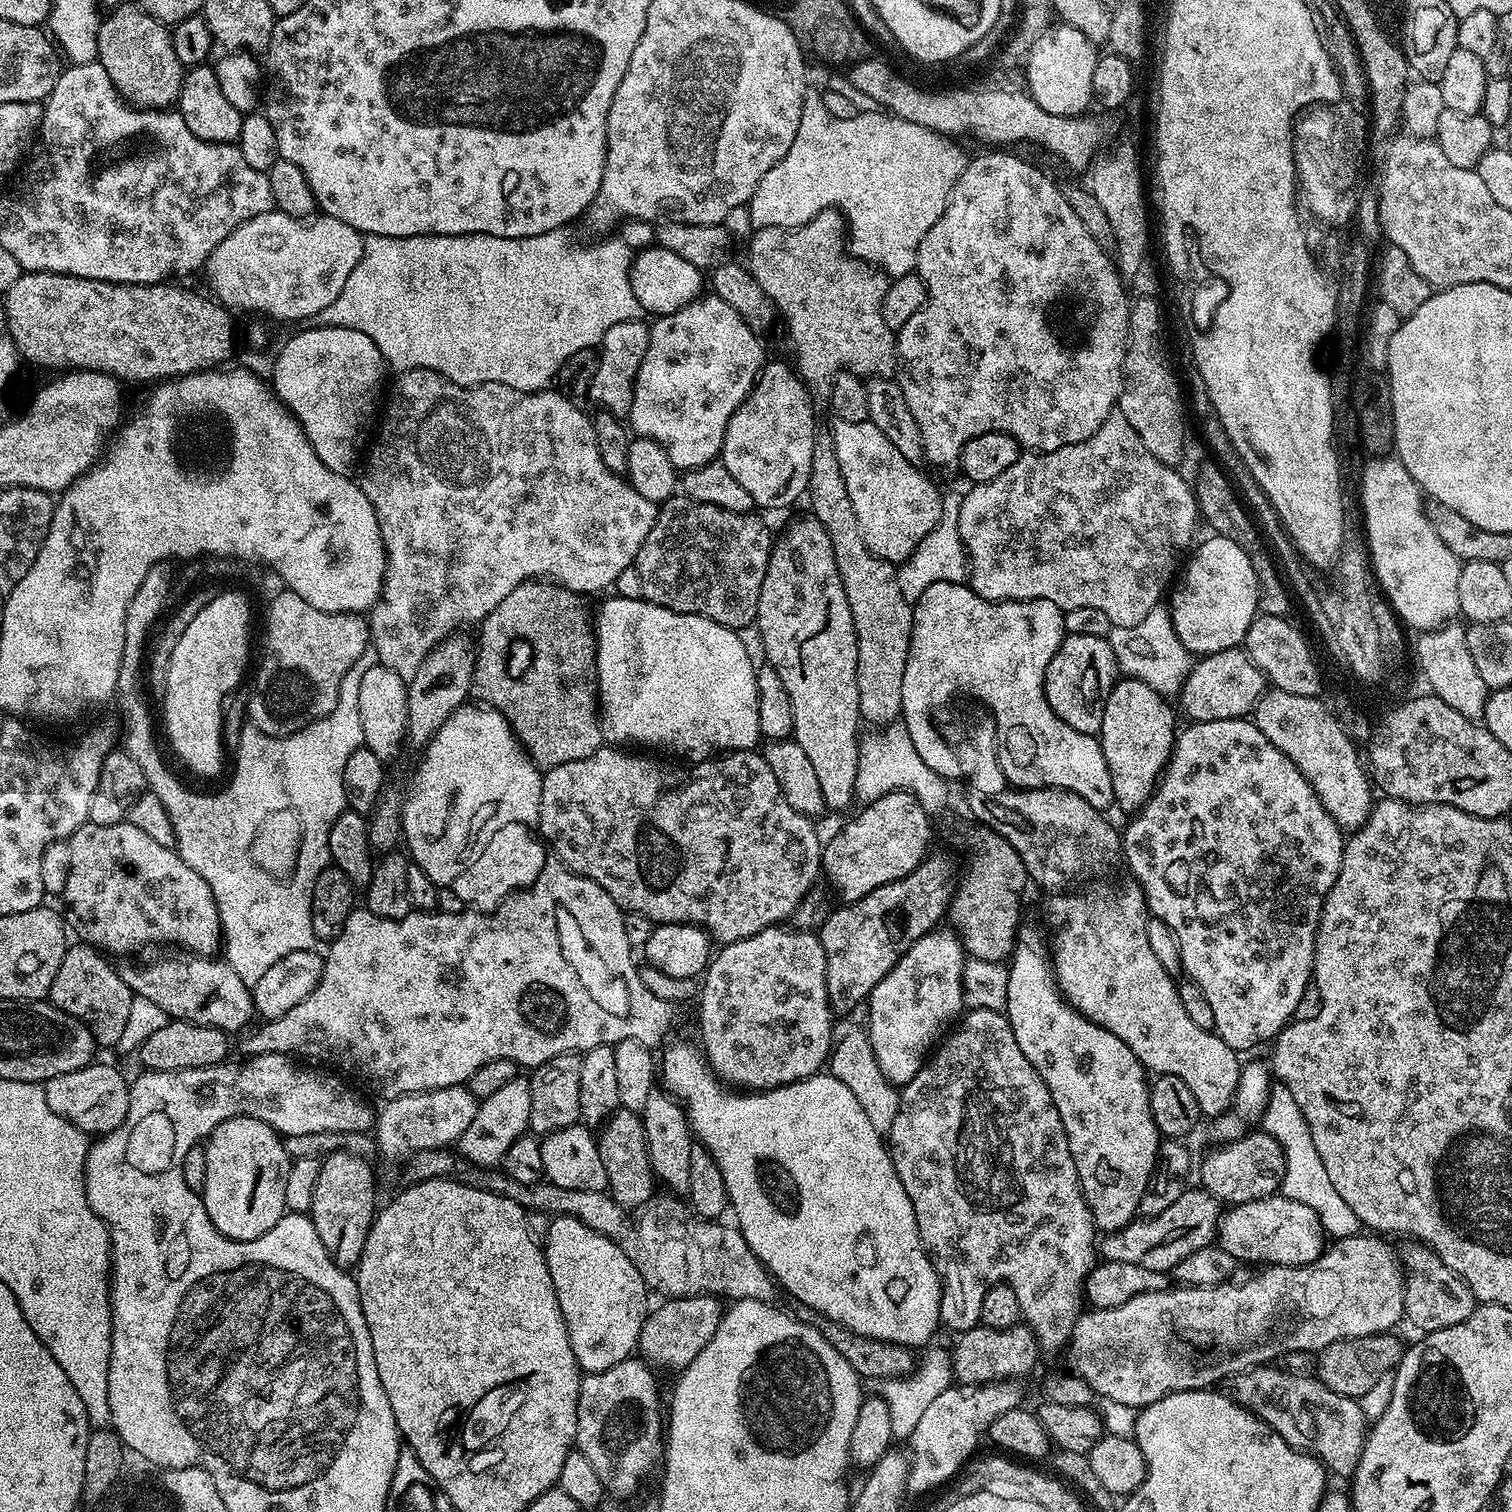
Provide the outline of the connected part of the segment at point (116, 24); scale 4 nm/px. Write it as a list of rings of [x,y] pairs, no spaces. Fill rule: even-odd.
[[[117,3],[116,7],[108,14],[108,18],[99,21],[97,30],[98,63],[106,70],[110,82],[116,87],[116,93],[141,110],[168,110],[180,99],[180,87],[184,81],[185,65],[178,62],[178,54],[174,54],[172,34],[169,25],[156,20],[147,10],[140,7],[139,3]]]

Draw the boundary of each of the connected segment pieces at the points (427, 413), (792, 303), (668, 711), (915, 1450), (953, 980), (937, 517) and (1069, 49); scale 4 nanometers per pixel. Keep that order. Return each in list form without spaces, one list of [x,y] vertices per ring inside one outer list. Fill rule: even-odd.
[[[410,368],[397,376],[400,377],[396,385],[393,388],[391,385],[386,396],[386,411],[378,428],[378,439],[366,456],[368,469],[364,472],[362,487],[366,498],[370,498],[374,506],[384,554],[388,557],[382,598],[370,609],[370,644],[375,648],[376,659],[383,667],[397,672],[404,681],[410,682],[415,678],[421,662],[439,644],[443,644],[457,630],[463,629],[460,628],[463,624],[479,625],[520,583],[543,578],[581,594],[600,592],[603,588],[611,589],[619,572],[635,565],[638,550],[642,542],[646,542],[646,534],[650,534],[656,521],[658,506],[642,498],[642,494],[638,494],[638,490],[634,490],[623,475],[611,472],[606,462],[602,462],[590,416],[582,409],[575,408],[572,405],[575,403],[559,391],[523,392],[514,390],[514,386],[501,384],[475,384],[473,388],[464,388],[460,384],[451,384],[437,372],[425,368]]]
[[[828,208],[824,212],[817,214],[809,224],[803,224],[800,228],[756,228],[753,231],[748,244],[748,262],[752,276],[762,286],[762,290],[772,300],[775,311],[784,315],[784,320],[788,323],[788,332],[792,335],[792,344],[796,347],[795,371],[801,380],[804,381],[804,387],[808,390],[808,395],[813,401],[824,402],[831,401],[832,398],[832,380],[839,372],[852,372],[861,378],[888,378],[897,371],[898,357],[896,354],[896,332],[882,318],[882,298],[886,294],[890,280],[879,268],[868,264],[865,260],[857,260],[846,251],[846,221],[839,211],[834,208]]]
[[[612,594],[612,597],[610,597],[609,600],[601,606],[600,613],[595,613],[594,629],[596,635],[595,675],[598,677],[599,681],[599,721],[603,739],[607,741],[609,745],[636,746],[632,744],[645,744],[645,746],[648,747],[645,749],[656,750],[652,748],[660,748],[663,746],[663,744],[665,744],[666,747],[673,748],[673,750],[676,752],[693,752],[693,754],[696,755],[693,757],[708,758],[711,757],[713,754],[727,754],[730,752],[739,752],[741,750],[752,750],[757,747],[756,743],[761,743],[762,737],[760,735],[760,727],[758,726],[758,686],[756,685],[757,669],[755,667],[752,668],[752,660],[750,657],[748,657],[748,648],[746,645],[743,644],[742,641],[740,641],[741,633],[737,631],[737,629],[722,626],[718,622],[714,622],[713,620],[711,620],[710,618],[706,618],[705,616],[699,616],[698,614],[682,614],[681,612],[675,612],[674,610],[663,608],[662,606],[658,606],[657,604],[651,604],[651,602],[643,598],[633,598],[631,596],[624,596],[619,594]]]
[[[992,1381],[979,1386],[953,1386],[942,1390],[942,1394],[938,1394],[938,1398],[934,1398],[934,1402],[930,1402],[928,1409],[922,1413],[922,1419],[918,1426],[914,1426],[911,1436],[907,1437],[907,1451],[910,1453],[907,1487],[911,1491],[913,1488],[916,1492],[928,1492],[948,1479],[951,1481],[965,1467],[964,1460],[973,1459],[976,1443],[980,1436],[982,1440],[994,1418],[1021,1405],[1018,1385],[1017,1381]]]
[[[940,931],[928,932],[909,946],[890,974],[874,986],[866,1001],[866,1031],[870,1046],[874,1046],[874,1058],[878,1058],[884,1077],[897,1086],[911,1082],[938,1041],[957,1023],[966,1008],[963,1000],[964,946],[951,931]]]
[[[836,420],[833,425],[830,431],[838,454],[838,466],[842,466],[842,478],[850,494],[850,506],[854,506],[858,530],[862,534],[864,545],[883,560],[889,562],[907,560],[924,538],[935,533],[936,523],[941,523],[941,489],[936,489],[919,472],[921,469],[917,465],[906,462],[906,458],[902,458],[902,453],[890,443],[890,438],[886,438],[882,430],[872,427],[871,423],[855,424],[845,420]]]
[[[1063,22],[1053,23],[1030,50],[1026,67],[1028,95],[1038,102],[1038,106],[1042,106],[1042,110],[1046,110],[1046,114],[1085,115],[1089,111],[1088,104],[1093,103],[1092,82],[1097,55],[1097,45],[1090,43],[1086,34]]]

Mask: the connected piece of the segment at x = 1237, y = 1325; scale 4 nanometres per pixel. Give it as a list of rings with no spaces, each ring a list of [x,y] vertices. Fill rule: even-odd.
[[[1357,1234],[1347,1236],[1345,1240],[1336,1240],[1332,1245],[1325,1247],[1324,1253],[1314,1262],[1287,1268],[1281,1264],[1274,1264],[1265,1267],[1264,1272],[1257,1276],[1248,1276],[1245,1280],[1237,1279],[1235,1282],[1226,1284],[1201,1284],[1199,1286],[1172,1286],[1164,1291],[1154,1291],[1130,1298],[1128,1302],[1118,1307],[1110,1309],[1091,1309],[1081,1313],[1076,1320],[1072,1337],[1069,1340],[1066,1355],[1068,1355],[1069,1368],[1077,1376],[1083,1378],[1085,1382],[1098,1396],[1104,1396],[1130,1405],[1134,1409],[1141,1409],[1146,1405],[1152,1405],[1156,1401],[1174,1392],[1195,1392],[1197,1390],[1208,1390],[1219,1380],[1227,1381],[1235,1378],[1242,1372],[1247,1372],[1249,1368],[1259,1368],[1271,1365],[1279,1356],[1284,1356],[1287,1352],[1312,1352],[1318,1354],[1326,1346],[1330,1346],[1336,1340],[1353,1340],[1363,1336],[1379,1336],[1393,1331],[1399,1320],[1405,1319],[1404,1315],[1404,1270],[1400,1266],[1400,1257],[1395,1247],[1391,1248],[1387,1244],[1387,1239],[1376,1234]]]

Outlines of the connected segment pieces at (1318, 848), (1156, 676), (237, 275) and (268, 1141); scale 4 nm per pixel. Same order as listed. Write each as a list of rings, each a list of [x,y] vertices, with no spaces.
[[[1248,718],[1238,720],[1201,720],[1187,725],[1185,732],[1177,735],[1172,756],[1160,777],[1155,791],[1139,812],[1131,817],[1128,825],[1122,828],[1122,856],[1128,859],[1128,868],[1133,872],[1135,883],[1144,892],[1149,913],[1156,916],[1176,935],[1176,944],[1180,947],[1180,960],[1184,963],[1187,979],[1202,986],[1202,994],[1210,1001],[1210,1010],[1214,1010],[1214,1031],[1226,1042],[1226,1046],[1244,1054],[1247,1048],[1255,1044],[1267,1045],[1297,1015],[1300,1003],[1304,1000],[1304,991],[1309,991],[1313,983],[1312,967],[1316,949],[1316,932],[1320,928],[1320,915],[1324,909],[1324,899],[1330,894],[1338,878],[1342,864],[1345,833],[1330,818],[1322,806],[1318,794],[1306,782],[1304,775],[1258,730],[1258,726]]]
[[[1164,606],[1150,610],[1150,614],[1146,614],[1146,618],[1138,622],[1138,626],[1113,628],[1106,639],[1116,655],[1117,669],[1125,677],[1146,682],[1146,686],[1150,686],[1165,698],[1175,697],[1179,693],[1194,663],[1193,653],[1188,652],[1186,646],[1182,646],[1174,630],[1171,611]]]
[[[279,210],[271,212],[263,212],[254,218],[250,218],[234,229],[221,244],[216,247],[209,255],[208,262],[204,265],[203,275],[208,275],[208,284],[212,287],[211,295],[215,297],[219,303],[223,304],[229,310],[237,310],[241,308],[244,312],[265,312],[268,316],[273,316],[276,320],[308,320],[311,321],[322,310],[326,310],[326,306],[330,306],[334,302],[334,298],[338,298],[338,294],[342,294],[342,286],[346,286],[346,279],[353,273],[355,266],[361,260],[364,253],[363,235],[353,227],[348,226],[344,222],[339,222],[333,216],[319,215],[314,217],[291,216]]]
[[[235,1116],[226,1118],[206,1138],[204,1144],[206,1156],[206,1180],[202,1199],[210,1222],[226,1238],[231,1240],[253,1240],[266,1230],[270,1230],[285,1215],[284,1199],[286,1198],[286,1178],[292,1169],[292,1160],[286,1149],[281,1133],[268,1125],[267,1120]]]

